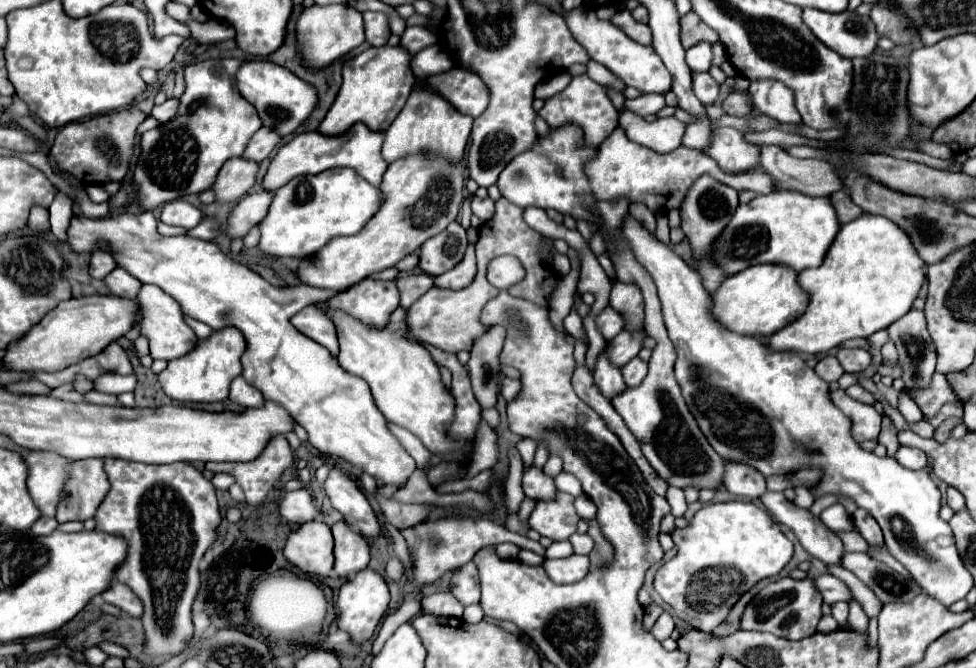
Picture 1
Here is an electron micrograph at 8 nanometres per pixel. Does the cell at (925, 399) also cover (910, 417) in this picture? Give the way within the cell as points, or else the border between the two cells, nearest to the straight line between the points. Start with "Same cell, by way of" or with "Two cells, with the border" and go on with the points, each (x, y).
Two cells, with the border (904, 391), (919, 406), (919, 410), (923, 413), (923, 419)

